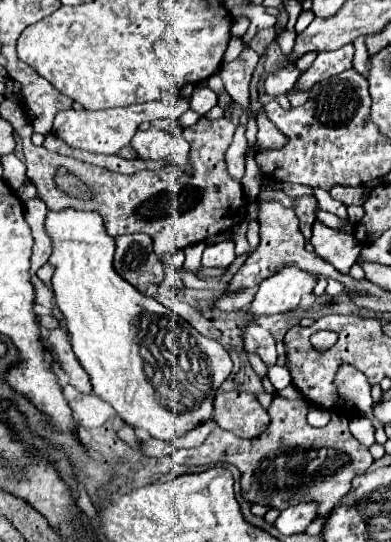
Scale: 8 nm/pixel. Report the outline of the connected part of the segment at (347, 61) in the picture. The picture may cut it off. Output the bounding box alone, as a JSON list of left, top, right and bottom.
[297,44,355,90]

